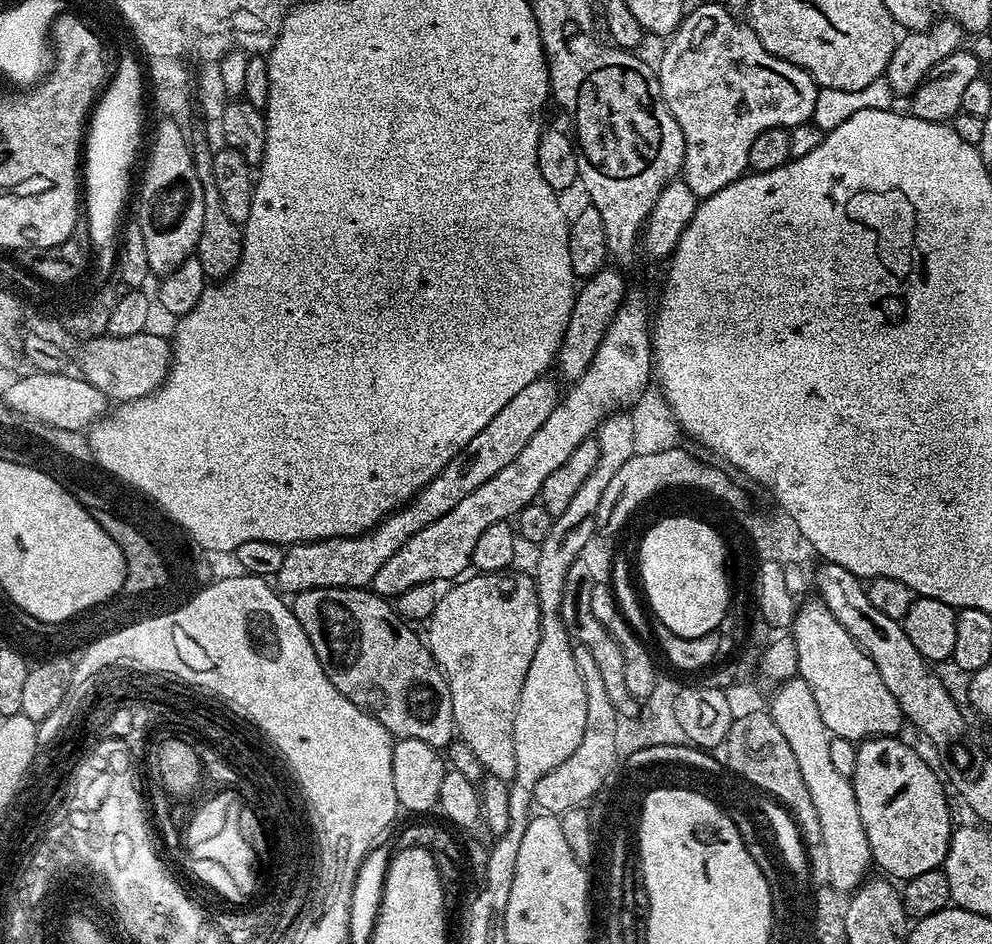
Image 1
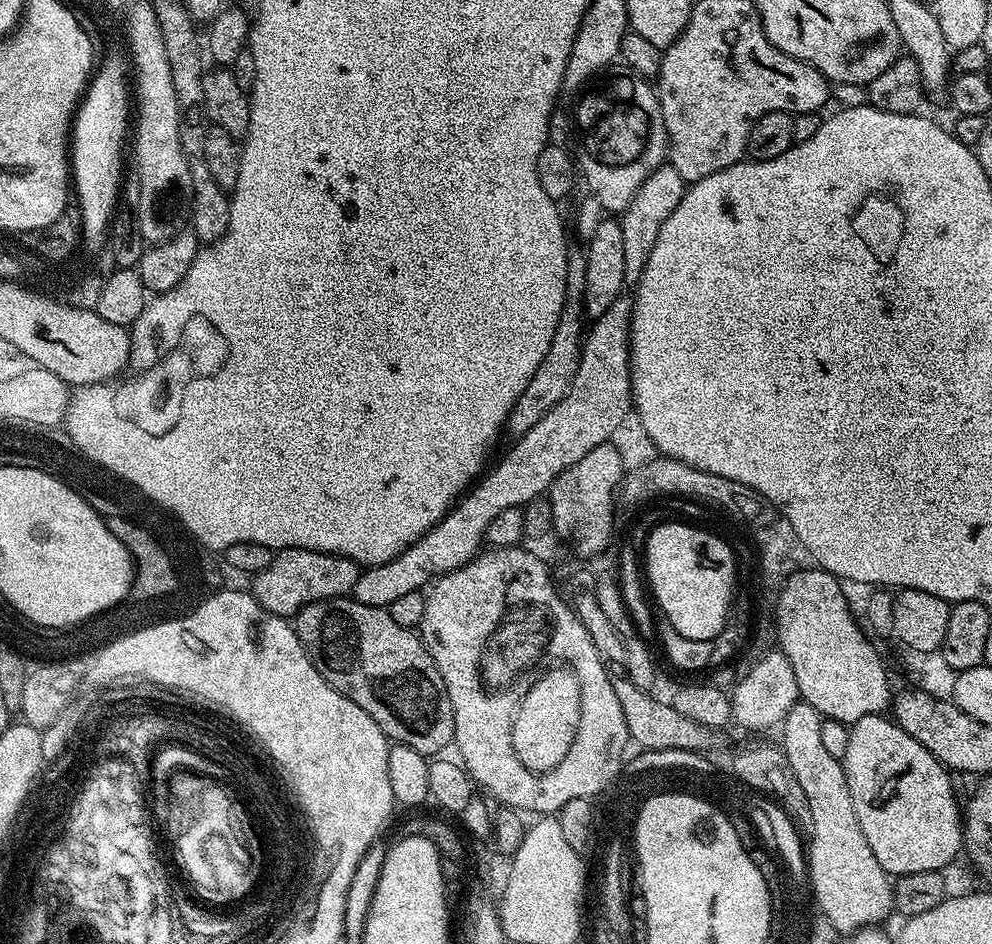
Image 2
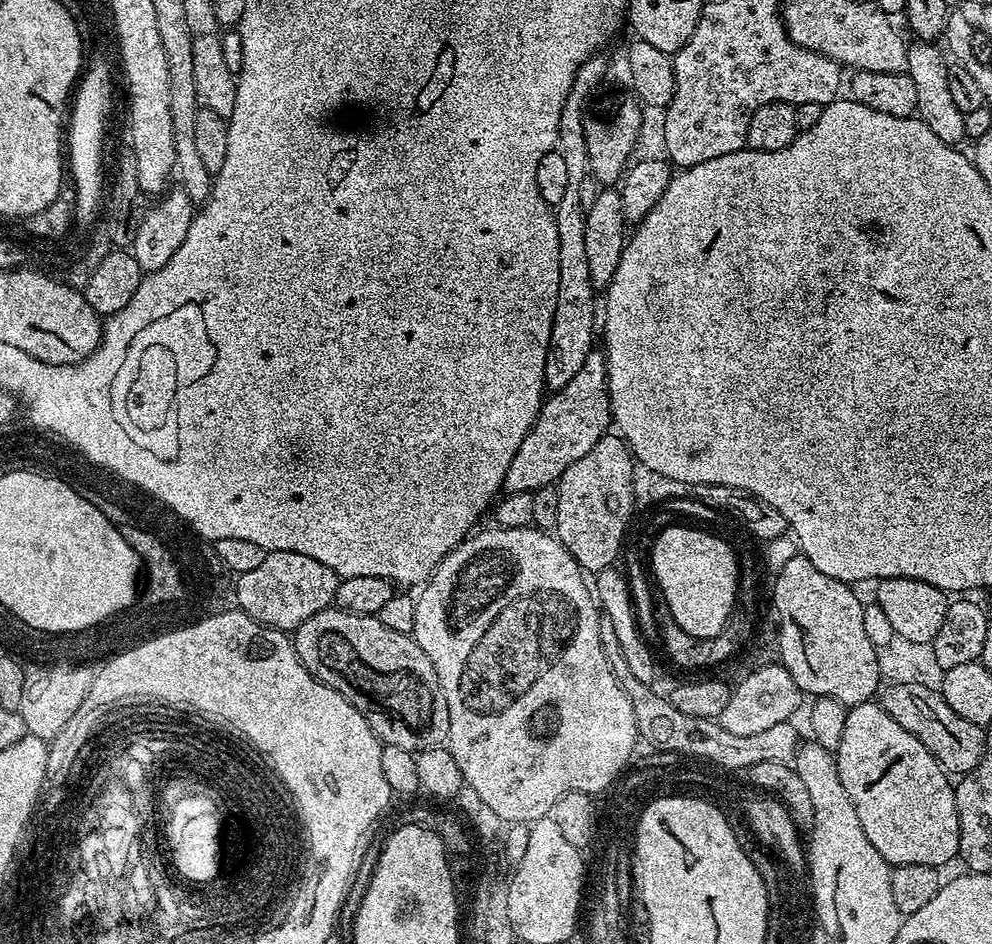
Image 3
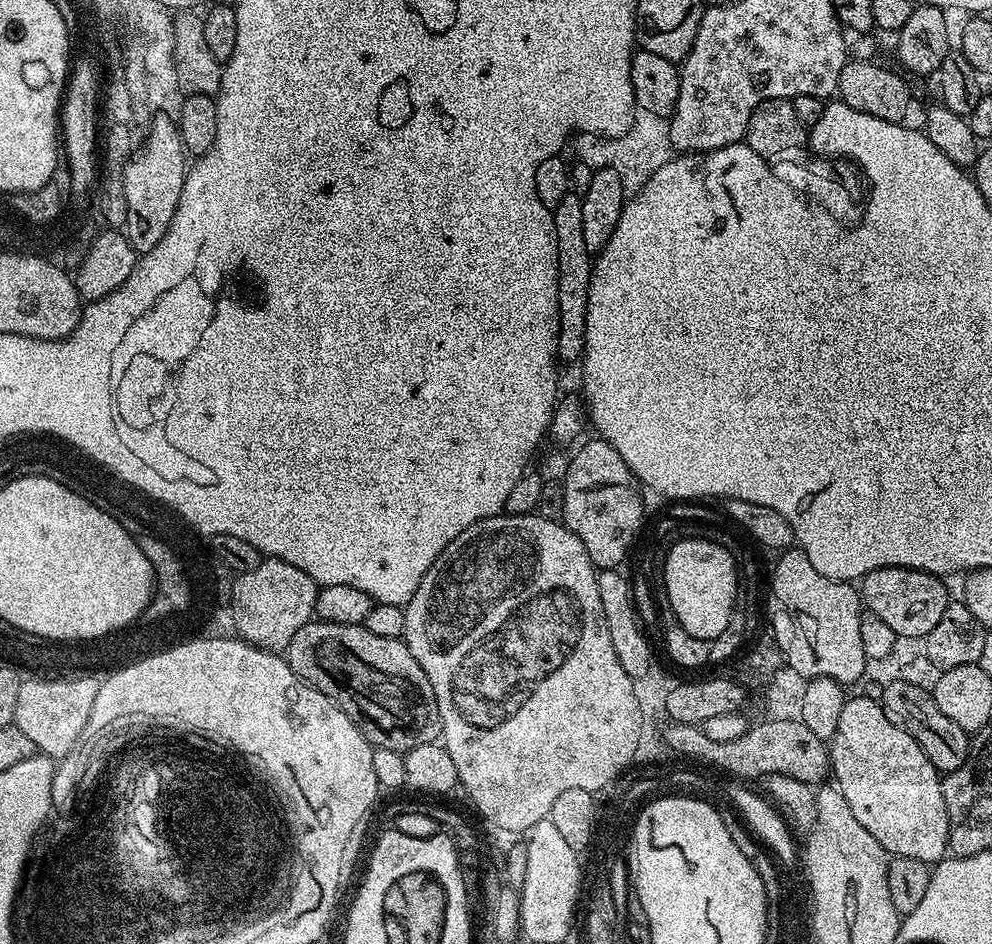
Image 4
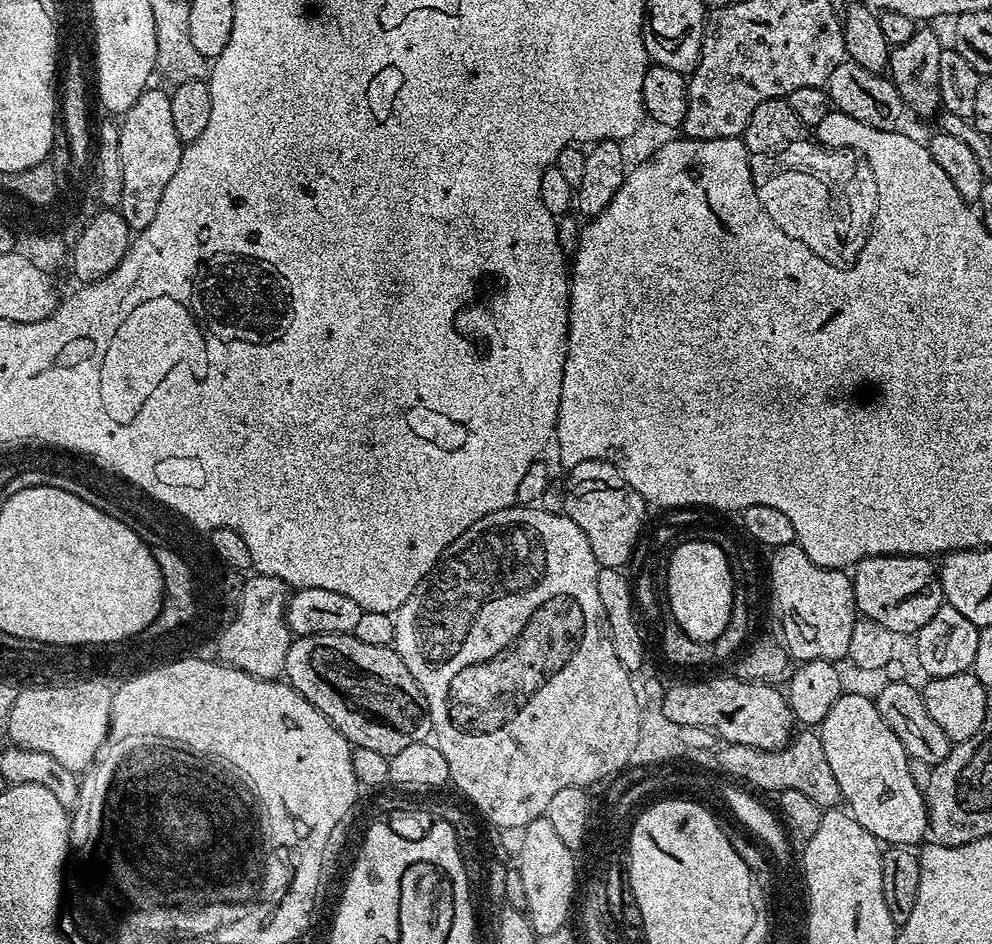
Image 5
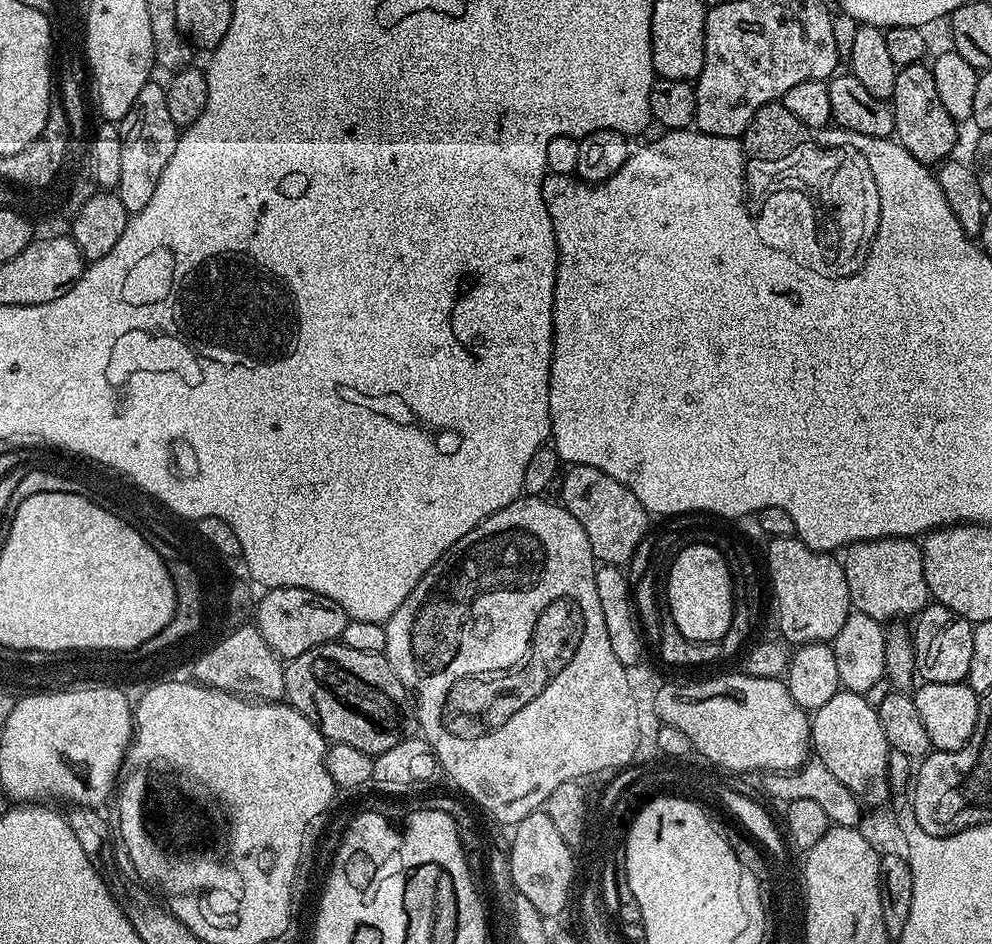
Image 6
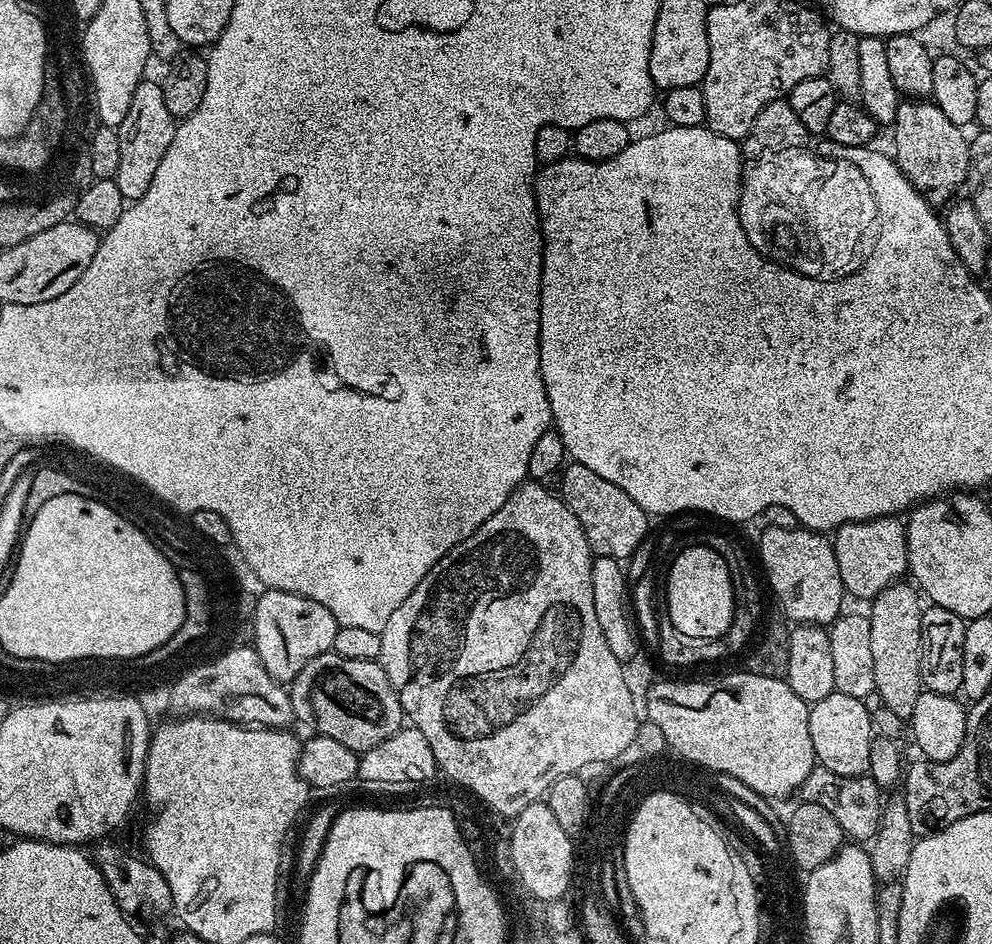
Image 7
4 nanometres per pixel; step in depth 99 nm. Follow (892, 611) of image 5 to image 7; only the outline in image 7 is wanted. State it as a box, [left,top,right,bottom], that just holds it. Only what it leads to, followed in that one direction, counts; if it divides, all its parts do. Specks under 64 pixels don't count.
[831,515,908,602]

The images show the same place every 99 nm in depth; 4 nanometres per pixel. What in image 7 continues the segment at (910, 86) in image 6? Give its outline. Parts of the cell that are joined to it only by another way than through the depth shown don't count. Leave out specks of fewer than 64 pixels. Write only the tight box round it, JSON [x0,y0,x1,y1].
[890,98,970,206]

